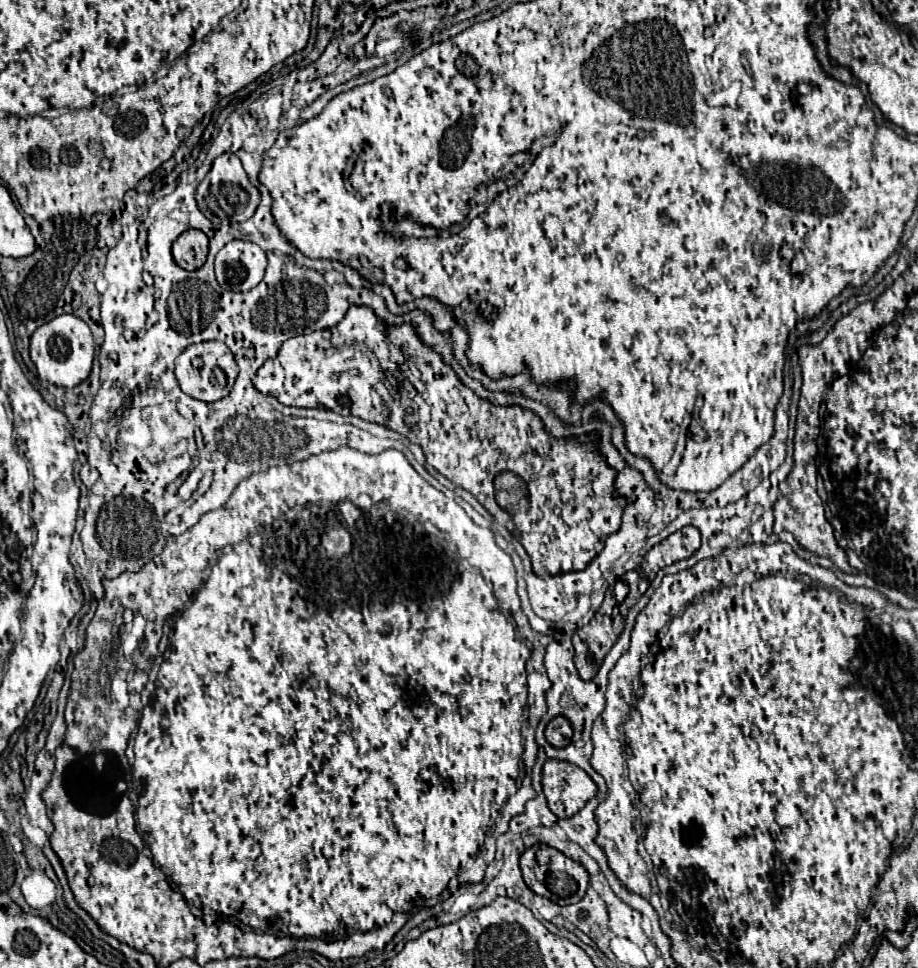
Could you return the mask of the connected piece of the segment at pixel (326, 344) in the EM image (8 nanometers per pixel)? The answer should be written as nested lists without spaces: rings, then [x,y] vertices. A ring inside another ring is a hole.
[[[321,332],[307,336],[295,336],[283,342],[277,358],[267,360],[255,374],[253,384],[261,394],[275,396],[285,406],[299,408],[327,408],[337,414],[359,416],[367,422],[387,424],[387,408],[377,404],[383,402],[377,394],[377,386],[383,384],[387,370],[391,368],[387,356],[385,336],[367,336],[365,340],[321,340]]]

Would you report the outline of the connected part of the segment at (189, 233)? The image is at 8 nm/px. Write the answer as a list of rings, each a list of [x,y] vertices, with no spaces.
[[[185,230],[173,242],[173,258],[185,270],[197,270],[207,260],[207,236],[201,230]]]

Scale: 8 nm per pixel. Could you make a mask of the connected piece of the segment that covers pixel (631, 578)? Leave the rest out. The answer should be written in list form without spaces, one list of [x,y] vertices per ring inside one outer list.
[[[685,526],[671,534],[669,538],[665,538],[663,542],[659,542],[657,546],[653,546],[639,564],[639,568],[621,576],[621,580],[629,584],[631,592],[645,592],[649,588],[649,582],[663,566],[689,558],[695,550],[699,550],[699,544],[701,544],[699,530],[695,526]]]

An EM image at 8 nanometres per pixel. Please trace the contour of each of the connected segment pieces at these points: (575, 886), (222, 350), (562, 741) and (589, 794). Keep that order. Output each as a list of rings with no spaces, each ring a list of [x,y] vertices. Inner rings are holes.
[[[547,844],[531,846],[521,854],[521,872],[523,872],[525,884],[535,894],[547,896],[549,900],[557,902],[559,906],[569,904],[569,902],[579,902],[587,892],[587,882],[589,882],[587,870],[579,862],[567,858],[565,854],[561,854],[559,850],[547,846]]]
[[[217,340],[191,344],[175,360],[175,378],[181,386],[181,390],[203,402],[217,402],[221,398],[225,398],[235,384],[237,372],[239,372],[237,362],[233,358],[231,350],[223,342],[217,342]]]
[[[557,716],[553,718],[549,724],[547,724],[547,730],[545,730],[545,738],[551,746],[555,748],[565,748],[569,742],[571,742],[571,736],[573,736],[573,730],[571,730],[571,724],[567,718],[563,716]]]
[[[547,760],[543,766],[543,792],[549,810],[557,818],[571,818],[597,794],[597,784],[575,764]]]

